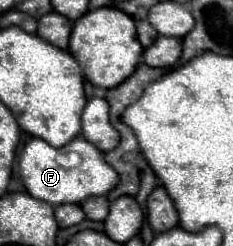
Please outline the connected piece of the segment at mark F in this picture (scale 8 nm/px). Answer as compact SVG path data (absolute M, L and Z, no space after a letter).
M34 137L19 156L19 172L25 189L32 197L52 205L76 203L80 205L86 197L106 195L116 183L116 171L104 161L100 149L90 145L84 137L76 137L62 149L54 149L46 141Z

